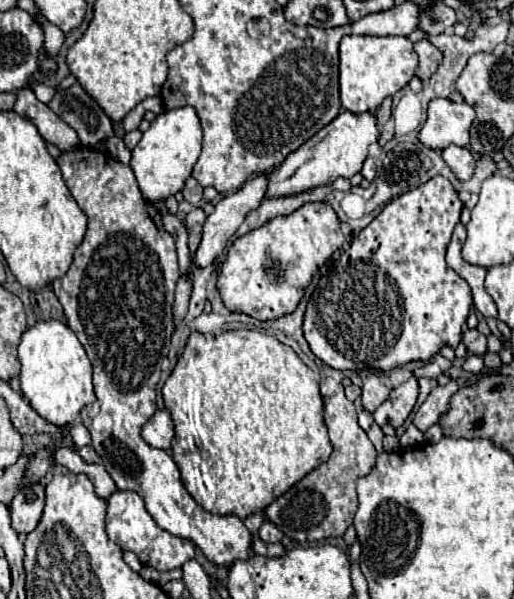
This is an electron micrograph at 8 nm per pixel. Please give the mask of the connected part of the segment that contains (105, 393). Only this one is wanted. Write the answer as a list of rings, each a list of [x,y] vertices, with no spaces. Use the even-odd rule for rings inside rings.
[[[79,145],[73,151],[61,151],[57,165],[77,205],[89,219],[85,239],[77,247],[67,275],[53,281],[51,287],[65,309],[69,329],[79,337],[93,363],[93,385],[97,399],[81,411],[81,421],[93,437],[91,445],[105,463],[117,487],[137,491],[143,497],[149,515],[153,515],[161,529],[193,541],[205,553],[205,557],[217,565],[229,567],[233,559],[247,559],[251,555],[251,533],[243,521],[237,515],[215,515],[197,505],[183,487],[179,469],[169,451],[155,449],[141,439],[141,427],[157,411],[155,389],[161,375],[161,357],[167,357],[173,335],[171,311],[175,283],[179,279],[175,241],[163,229],[163,225],[157,225],[161,213],[141,197],[133,171],[121,161],[109,157],[107,151]]]

